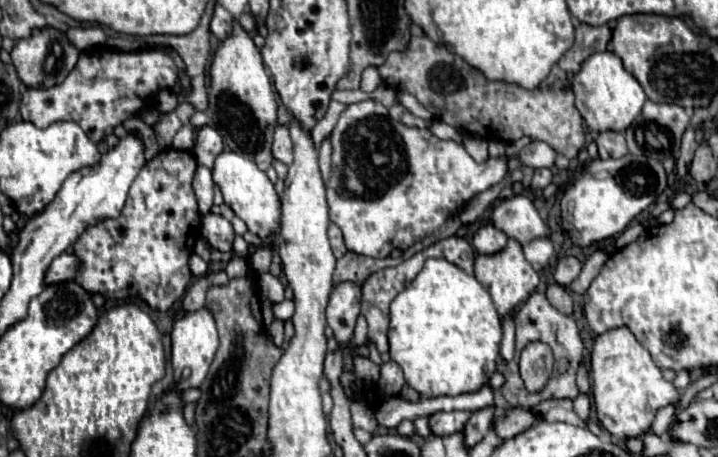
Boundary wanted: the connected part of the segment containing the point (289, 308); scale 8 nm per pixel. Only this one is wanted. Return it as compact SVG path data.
M284 301L274 305L274 317L276 319L290 319L294 315L294 301Z

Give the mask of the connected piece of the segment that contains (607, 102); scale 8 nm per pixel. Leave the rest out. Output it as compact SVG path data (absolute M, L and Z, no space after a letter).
M612 51L592 53L576 73L576 81L572 79L572 87L576 95L576 109L592 131L618 129L620 133L624 133L630 121L638 117L646 101L642 85L624 69L622 59Z

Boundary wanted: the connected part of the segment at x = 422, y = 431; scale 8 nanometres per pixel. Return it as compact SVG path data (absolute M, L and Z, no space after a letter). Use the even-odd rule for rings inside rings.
M424 415L424 417L414 419L414 429L416 429L416 435L420 435L420 437L432 435L432 431L430 431L430 417Z

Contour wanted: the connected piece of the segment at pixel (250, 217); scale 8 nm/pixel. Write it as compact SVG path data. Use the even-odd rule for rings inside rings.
M222 151L212 169L212 179L220 187L224 195L224 203L248 225L248 229L258 235L260 239L268 237L270 233L280 229L280 199L274 191L274 185L268 181L266 173L260 171L254 161L234 153L234 151Z

